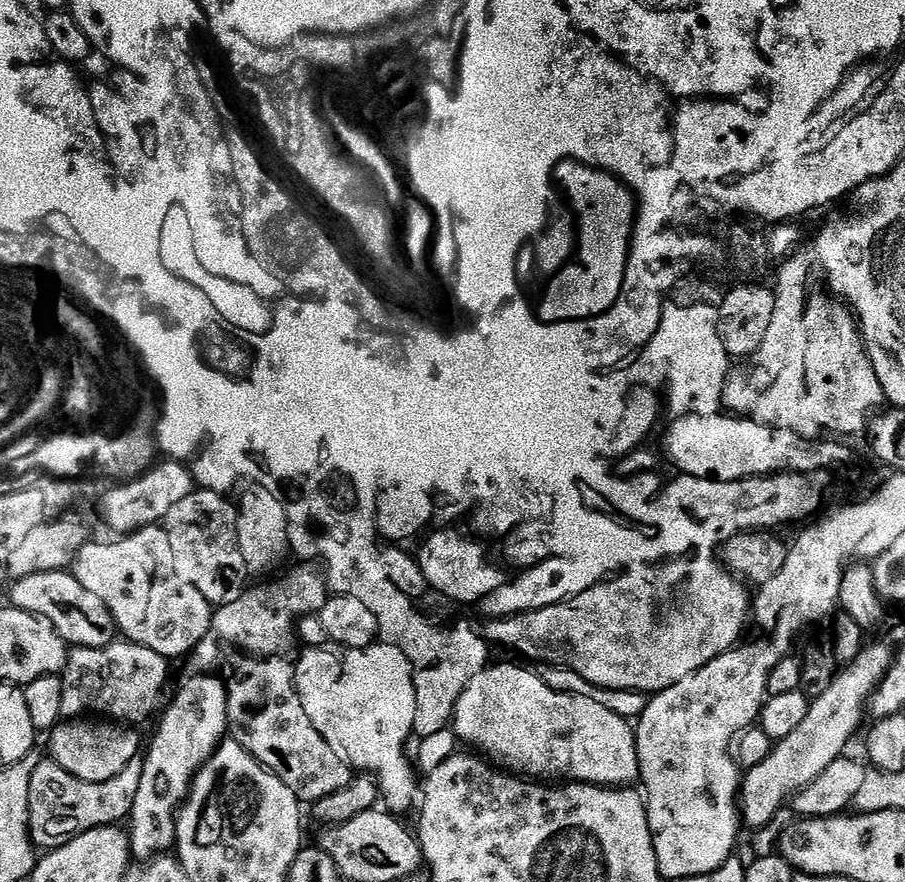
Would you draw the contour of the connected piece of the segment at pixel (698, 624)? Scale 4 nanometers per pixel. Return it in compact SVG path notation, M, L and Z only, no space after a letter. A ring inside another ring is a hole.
M694 562L692 580L696 580L696 576L700 576L700 588L685 588L681 616L677 616L678 608L672 606L669 612L660 612L660 616L656 616L656 608L624 608L624 618L618 618L618 622L614 624L602 624L598 620L594 620L592 624L592 618L590 622L582 620L582 634L578 634L578 666L575 674L596 687L655 694L674 686L674 682L682 682L682 678L694 674L699 668L705 668L722 652L730 652L737 647L745 635L744 627L750 624L749 589L720 562Z

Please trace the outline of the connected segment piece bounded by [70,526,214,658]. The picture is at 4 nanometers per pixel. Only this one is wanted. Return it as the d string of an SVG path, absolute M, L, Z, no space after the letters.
M163 527L144 528L141 532L133 532L116 539L120 540L113 544L85 543L71 565L72 575L78 578L78 582L82 582L82 586L86 586L86 590L90 590L90 594L94 594L106 604L119 635L125 641L141 644L169 658L187 657L204 641L206 634L212 631L214 605L185 577L175 572L168 533Z

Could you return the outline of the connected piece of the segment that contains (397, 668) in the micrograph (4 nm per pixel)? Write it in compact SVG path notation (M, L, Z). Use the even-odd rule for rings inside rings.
M381 642L366 648L327 646L307 647L302 651L302 656L294 664L293 680L302 708L318 734L330 742L355 771L372 776L387 811L395 816L403 816L411 809L417 809L423 799L423 787L416 776L417 769L412 768L406 756L406 742L413 735L418 710L414 669L404 652Z

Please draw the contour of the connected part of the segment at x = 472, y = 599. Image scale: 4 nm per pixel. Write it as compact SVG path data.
M444 526L441 532L436 532L418 553L418 561L426 581L433 593L442 592L446 599L456 598L460 604L479 605L490 594L501 588L506 582L506 576L500 573L500 568L488 557L488 552L471 535L463 531L455 532L455 527Z

